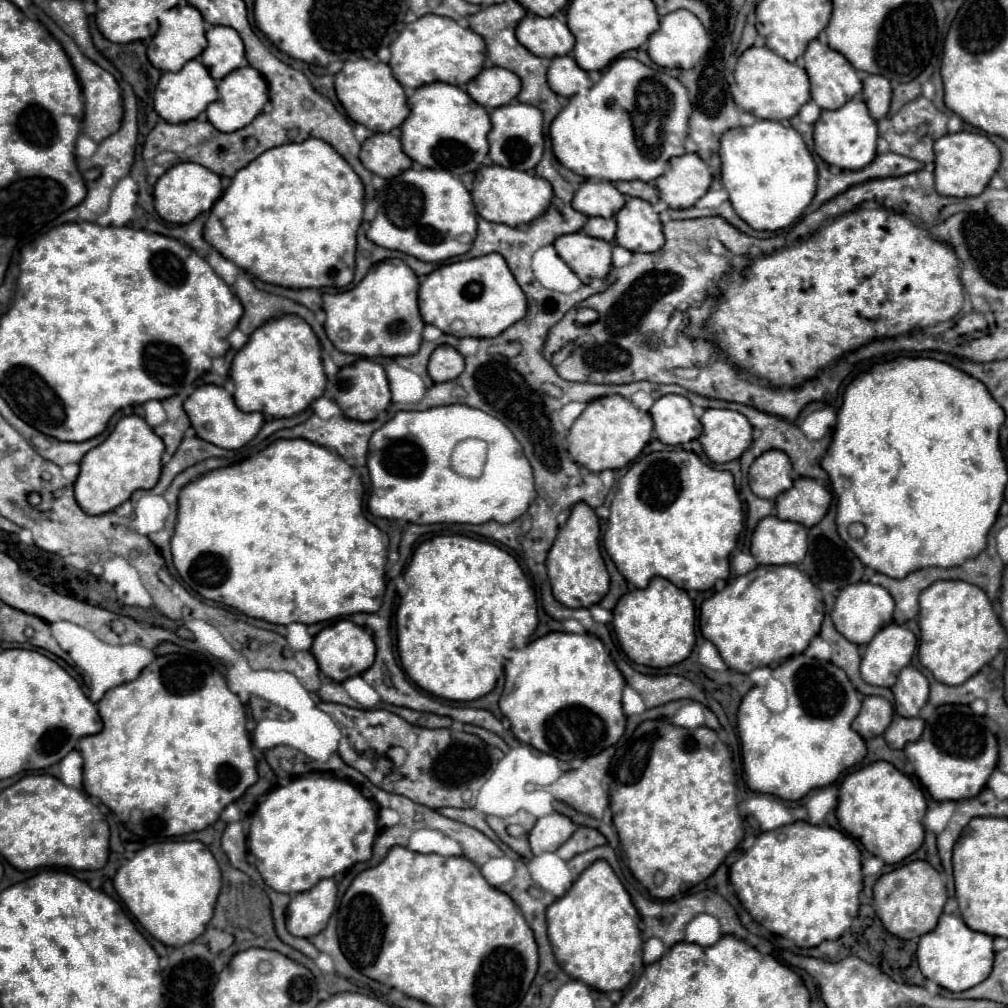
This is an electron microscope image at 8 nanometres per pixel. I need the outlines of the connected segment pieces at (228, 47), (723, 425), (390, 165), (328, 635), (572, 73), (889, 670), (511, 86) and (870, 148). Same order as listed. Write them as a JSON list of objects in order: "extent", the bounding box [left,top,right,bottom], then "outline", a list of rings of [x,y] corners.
[{"extent":[201,26,245,80],"outline":[[[213,26],[207,30],[209,46],[201,54],[201,62],[215,80],[241,68],[245,64],[245,46],[237,30],[227,26]]]},{"extent":[699,410,753,463],"outline":[[[705,410],[701,424],[703,432],[699,442],[712,463],[737,460],[753,444],[753,428],[749,420],[735,410]]]},{"extent":[359,134,413,178],"outline":[[[373,134],[367,138],[361,146],[359,160],[369,172],[381,178],[393,178],[413,166],[413,160],[401,150],[401,142],[393,134]]]},{"extent":[311,620,375,682],"outline":[[[339,620],[333,626],[323,628],[315,636],[313,646],[311,646],[311,652],[317,658],[319,670],[327,678],[331,678],[335,682],[343,682],[345,678],[359,676],[361,672],[365,672],[373,664],[373,658],[375,658],[375,642],[373,642],[371,634],[367,634],[361,626],[353,624],[351,620]]]},{"extent":[547,56,593,96],"outline":[[[557,56],[553,58],[549,72],[547,72],[547,82],[551,90],[559,96],[573,96],[583,88],[591,88],[593,82],[589,80],[589,74],[581,70],[575,62],[573,56]]]},{"extent":[861,624,917,688],"outline":[[[889,624],[877,632],[861,660],[861,678],[873,686],[891,688],[897,674],[911,664],[917,638],[911,630]]]},{"extent":[467,66,521,110],"outline":[[[499,66],[485,68],[477,78],[467,84],[469,96],[487,110],[509,104],[513,98],[517,98],[519,90],[521,80],[517,78],[517,74]]]},{"extent":[815,98,877,170],"outline":[[[853,98],[839,110],[823,110],[815,122],[815,152],[827,162],[841,170],[861,170],[875,158],[877,144],[877,122],[869,116],[863,100]]]}]

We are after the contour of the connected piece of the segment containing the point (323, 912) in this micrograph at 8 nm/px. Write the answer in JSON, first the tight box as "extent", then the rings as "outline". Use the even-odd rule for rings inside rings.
{"extent":[287,880,337,936],"outline":[[[321,880],[317,886],[313,886],[309,892],[295,894],[287,908],[287,930],[293,936],[315,936],[319,934],[337,902],[337,884],[335,880]]]}

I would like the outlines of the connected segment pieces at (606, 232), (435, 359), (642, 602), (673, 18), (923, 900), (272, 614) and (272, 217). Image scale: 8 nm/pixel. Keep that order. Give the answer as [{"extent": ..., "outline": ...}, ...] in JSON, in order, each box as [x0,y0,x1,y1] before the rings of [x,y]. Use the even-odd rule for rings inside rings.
[{"extent":[581,218,615,242],"outline":[[[589,218],[581,232],[587,236],[593,236],[593,238],[613,242],[615,240],[615,220],[613,218],[609,218],[609,220],[607,218]]]},{"extent":[429,346,463,382],"outline":[[[439,346],[429,358],[429,376],[433,382],[451,382],[463,372],[463,356],[451,346]]]},{"extent":[613,578,695,668],"outline":[[[653,578],[647,588],[631,590],[613,608],[613,628],[623,652],[637,664],[667,668],[683,662],[695,644],[695,610],[687,592],[665,578]]]},{"extent":[649,10,709,68],"outline":[[[675,10],[661,18],[661,28],[649,36],[649,56],[663,68],[693,68],[707,52],[709,36],[695,14],[689,10]]]},{"extent":[873,860,947,940],"outline":[[[923,860],[909,862],[905,866],[895,868],[889,874],[883,874],[873,888],[873,908],[877,916],[881,918],[887,932],[903,940],[911,940],[933,930],[933,926],[937,926],[945,902],[947,892],[939,878],[939,872],[929,862]]]},{"extent":[171,438,387,624],"outline":[[[303,438],[295,440],[277,440],[263,451],[244,458],[229,466],[207,472],[205,476],[189,482],[181,494],[179,494],[179,514],[177,514],[177,526],[175,534],[171,538],[171,550],[173,550],[173,564],[183,578],[183,582],[201,594],[203,598],[221,602],[225,606],[231,606],[247,616],[267,620],[271,624],[317,624],[331,618],[343,618],[357,612],[377,612],[383,600],[385,592],[385,564],[387,564],[387,534],[381,532],[375,524],[371,524],[363,514],[363,484],[357,470],[347,464],[337,452],[313,444]]]},{"extent":[203,138,363,290],"outline":[[[309,138],[309,140],[301,142],[301,144],[283,144],[283,146],[271,148],[267,152],[263,152],[261,156],[257,156],[249,166],[241,168],[233,176],[231,186],[223,192],[223,196],[211,208],[211,214],[209,214],[207,222],[205,222],[203,238],[219,254],[223,254],[227,260],[235,262],[247,274],[251,274],[251,276],[267,282],[267,284],[277,284],[277,286],[293,288],[293,290],[325,288],[325,286],[343,288],[343,286],[347,286],[353,280],[353,270],[355,270],[355,236],[357,236],[357,228],[361,226],[361,220],[363,220],[363,182],[361,182],[361,178],[353,172],[353,168],[345,162],[345,158],[339,156],[327,142],[323,142],[319,138]]]}]

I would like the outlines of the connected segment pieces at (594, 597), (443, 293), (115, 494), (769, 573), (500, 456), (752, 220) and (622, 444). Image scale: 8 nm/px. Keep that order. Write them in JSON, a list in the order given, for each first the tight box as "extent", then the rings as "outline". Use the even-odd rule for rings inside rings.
[{"extent":[547,502,609,608],"outline":[[[585,502],[573,506],[567,524],[559,530],[547,556],[547,574],[553,596],[567,608],[589,608],[609,592],[609,574],[599,550],[599,518]]]},{"extent":[419,254,527,338],"outline":[[[501,254],[443,264],[427,274],[419,288],[419,310],[425,324],[433,324],[457,338],[495,338],[525,316],[527,302]]]},{"extent":[75,416,165,516],"outline":[[[123,416],[101,446],[89,450],[81,460],[81,472],[75,482],[75,500],[85,514],[97,516],[111,512],[131,498],[135,490],[151,490],[161,474],[161,454],[165,444],[153,428],[139,416]]]},{"extent":[699,566,825,674],"outline":[[[757,566],[755,570],[737,576],[733,584],[727,584],[721,592],[715,592],[703,602],[699,628],[703,636],[717,646],[723,662],[731,670],[749,674],[755,668],[771,666],[783,658],[805,652],[809,642],[819,634],[823,618],[825,606],[821,592],[805,572],[801,572],[797,566]]]},{"extent":[367,404,537,524],"outline":[[[465,404],[437,406],[423,412],[397,412],[385,426],[381,426],[371,436],[367,468],[373,488],[381,490],[379,496],[373,494],[369,498],[367,510],[377,518],[405,520],[411,524],[485,524],[489,520],[505,524],[519,518],[537,496],[533,488],[531,466],[511,430],[499,418]],[[469,438],[477,438],[489,444],[483,472],[479,478],[459,476],[451,468],[451,454],[455,446]]]},{"extent":[719,120,817,230],"outline":[[[757,120],[753,126],[727,130],[719,140],[719,158],[729,202],[753,230],[789,228],[811,204],[817,190],[817,166],[801,134],[775,120]]]},{"extent":[567,396,653,472],"outline":[[[605,396],[587,404],[583,414],[573,422],[567,442],[569,454],[579,466],[585,466],[589,472],[619,470],[633,462],[643,448],[649,444],[653,432],[653,420],[647,412],[635,408],[623,396]]]}]

